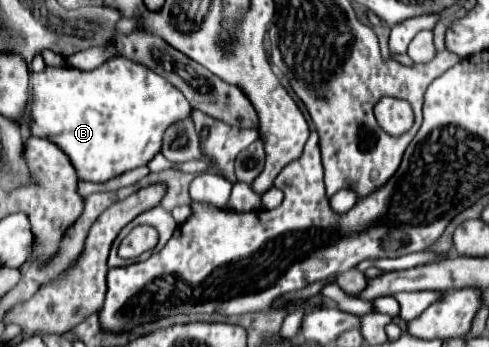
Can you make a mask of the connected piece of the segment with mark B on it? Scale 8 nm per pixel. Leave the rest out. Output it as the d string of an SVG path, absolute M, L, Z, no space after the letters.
M124 57L108 59L94 71L46 67L42 73L32 73L30 91L30 133L58 145L68 155L76 177L92 183L148 165L160 153L168 127L186 119L192 109L178 89Z

